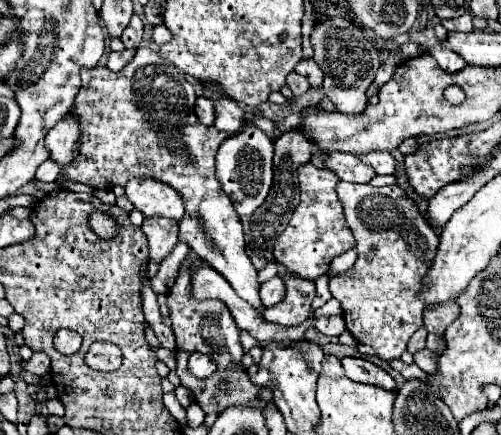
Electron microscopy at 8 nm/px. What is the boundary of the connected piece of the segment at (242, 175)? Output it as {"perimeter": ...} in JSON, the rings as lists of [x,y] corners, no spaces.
{"perimeter":[[[248,122],[242,132],[226,138],[216,154],[216,176],[220,178],[222,190],[232,198],[238,216],[250,216],[268,196],[272,186],[272,140],[252,122]]]}

